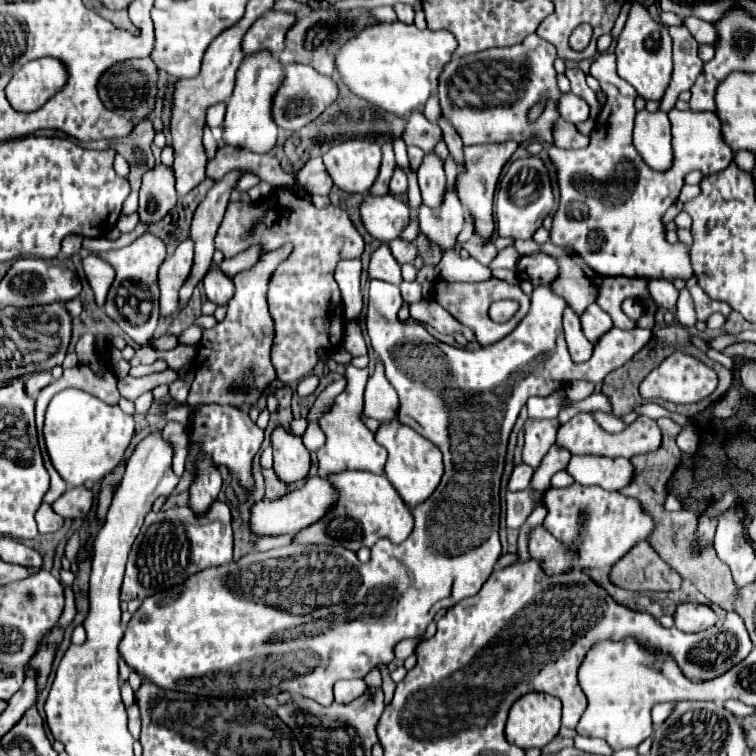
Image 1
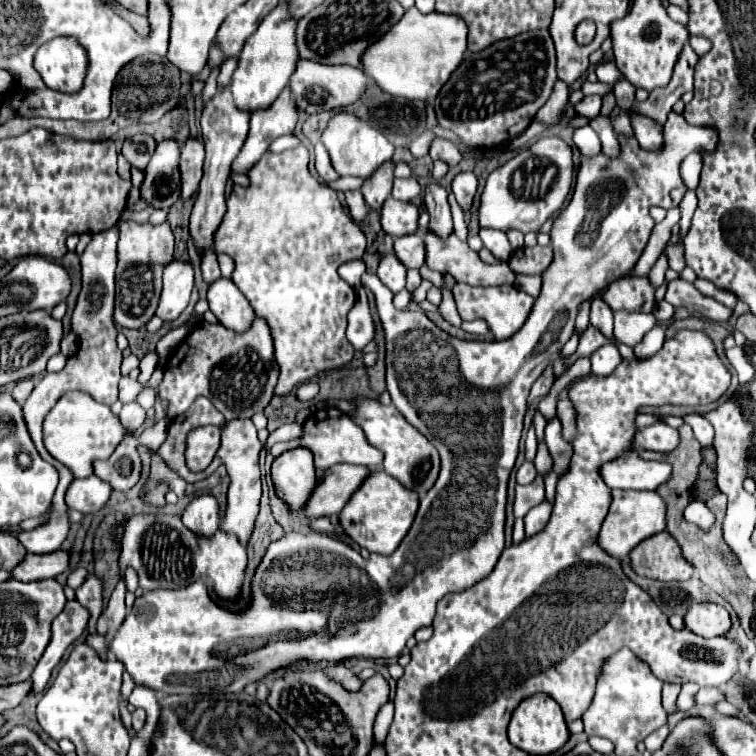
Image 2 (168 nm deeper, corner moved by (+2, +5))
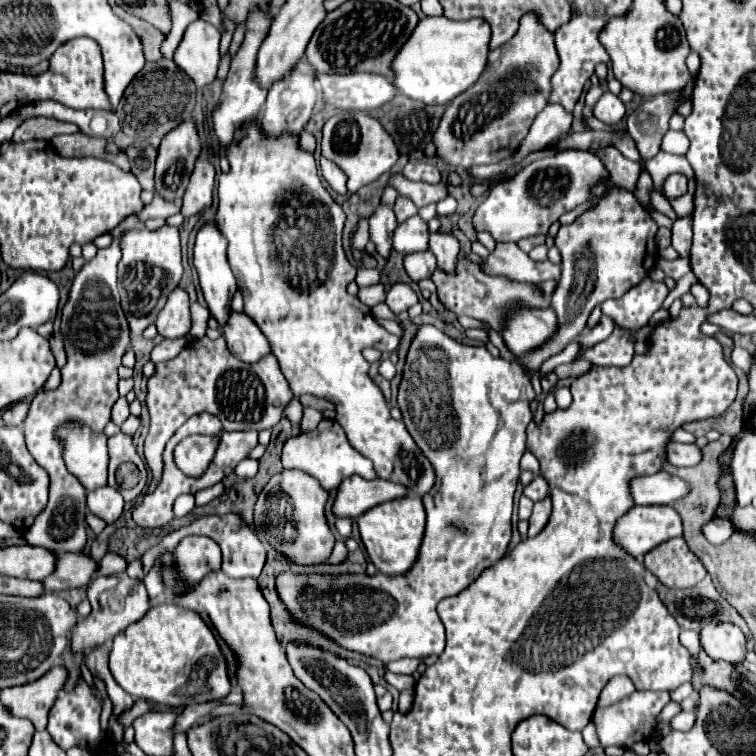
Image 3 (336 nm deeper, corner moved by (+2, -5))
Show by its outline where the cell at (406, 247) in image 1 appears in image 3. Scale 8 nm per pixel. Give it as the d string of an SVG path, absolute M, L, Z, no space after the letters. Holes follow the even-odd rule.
M413 252L405 256L405 270L411 280L419 282L423 278L431 278L431 274L437 270L437 260L433 252Z

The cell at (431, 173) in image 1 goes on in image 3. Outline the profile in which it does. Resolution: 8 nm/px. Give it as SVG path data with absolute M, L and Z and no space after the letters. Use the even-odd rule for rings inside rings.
M431 234L429 242L431 252L437 256L437 264L443 272L453 274L457 270L457 254L459 254L459 242L453 234Z

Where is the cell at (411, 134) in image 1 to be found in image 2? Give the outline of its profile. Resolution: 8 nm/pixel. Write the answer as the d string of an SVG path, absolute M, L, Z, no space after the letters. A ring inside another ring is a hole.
M435 138L435 140L431 142L429 156L431 156L433 160L443 158L443 160L449 162L449 166L455 166L455 164L461 160L461 152L457 150L457 146L455 146L453 142L449 142L449 140L443 140L443 138L441 138L441 140Z

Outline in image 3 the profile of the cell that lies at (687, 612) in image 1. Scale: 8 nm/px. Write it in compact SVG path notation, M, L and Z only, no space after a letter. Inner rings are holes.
M707 624L701 630L701 646L713 660L745 664L749 642L735 624Z

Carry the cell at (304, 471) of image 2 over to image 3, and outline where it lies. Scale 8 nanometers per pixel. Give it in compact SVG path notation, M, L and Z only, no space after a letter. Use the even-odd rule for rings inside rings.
M283 470L275 474L261 490L255 502L253 526L261 542L277 554L289 556L293 564L317 566L323 564L333 550L335 536L327 524L325 504L329 492L321 484L301 470Z

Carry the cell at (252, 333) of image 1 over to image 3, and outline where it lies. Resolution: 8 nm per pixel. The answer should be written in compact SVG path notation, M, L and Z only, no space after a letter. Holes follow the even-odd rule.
M207 336L201 340L191 340L183 348L179 356L167 362L159 362L155 366L155 374L147 382L147 410L151 416L151 426L145 438L145 460L151 468L153 482L145 490L145 494L157 488L157 480L161 480L163 468L163 448L167 440L177 432L181 424L185 424L193 414L209 412L223 422L227 432L231 430L269 430L281 418L283 410L293 398L289 382L279 370L277 358L273 354L265 356L257 364L245 364L235 358L229 350L225 340L209 340Z

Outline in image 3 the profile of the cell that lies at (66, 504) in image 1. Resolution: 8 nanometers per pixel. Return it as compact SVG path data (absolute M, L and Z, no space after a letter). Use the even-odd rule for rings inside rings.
M103 486L103 488L97 488L87 494L89 512L103 518L107 524L113 524L115 520L119 520L123 506L125 506L125 500L119 494L119 490L115 490L115 488Z

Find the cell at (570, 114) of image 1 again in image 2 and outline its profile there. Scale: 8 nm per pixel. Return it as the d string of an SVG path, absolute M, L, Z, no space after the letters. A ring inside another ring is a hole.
M585 96L581 102L575 104L575 112L585 118L595 118L601 110L601 96Z

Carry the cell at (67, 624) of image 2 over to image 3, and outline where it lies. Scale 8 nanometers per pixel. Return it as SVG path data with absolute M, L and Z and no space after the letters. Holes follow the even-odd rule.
M125 572L113 576L99 576L87 588L87 598L93 606L89 618L75 626L75 634L71 636L71 648L75 652L89 652L95 646L101 646L113 640L115 634L125 630L129 624L141 620L149 610L149 594L143 580L133 580Z

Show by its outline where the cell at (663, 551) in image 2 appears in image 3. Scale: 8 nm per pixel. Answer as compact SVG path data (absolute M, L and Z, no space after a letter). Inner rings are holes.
M671 538L653 548L645 556L645 568L667 588L689 588L707 576L701 560L687 548L685 538Z

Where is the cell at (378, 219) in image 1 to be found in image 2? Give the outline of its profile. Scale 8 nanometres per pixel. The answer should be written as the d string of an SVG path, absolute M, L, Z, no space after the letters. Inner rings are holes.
M387 198L383 208L381 208L381 228L397 238L415 232L417 228L417 218L419 218L419 208L411 202L397 202L395 198Z

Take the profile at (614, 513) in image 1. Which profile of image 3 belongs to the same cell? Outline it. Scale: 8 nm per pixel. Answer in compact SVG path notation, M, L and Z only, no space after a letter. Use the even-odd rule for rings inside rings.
M635 506L625 516L621 516L615 524L615 540L617 544L627 550L637 560L643 560L643 556L659 546L661 542L667 542L669 538L683 536L683 524L681 516L673 506Z

